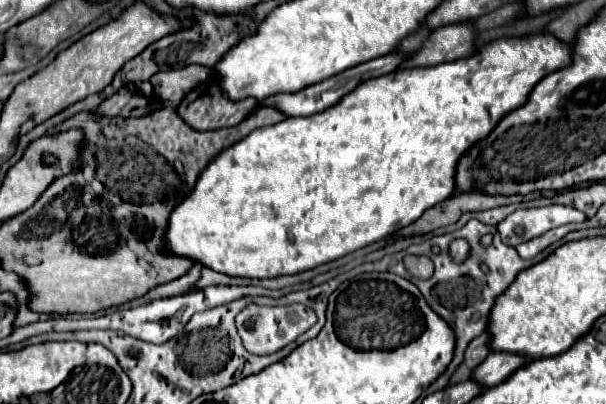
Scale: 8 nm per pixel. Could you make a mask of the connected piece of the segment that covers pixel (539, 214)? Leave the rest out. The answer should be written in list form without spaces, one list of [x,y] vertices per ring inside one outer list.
[[[552,204],[552,206],[512,212],[508,218],[504,218],[498,224],[498,234],[504,240],[504,244],[516,246],[520,242],[542,236],[552,228],[572,224],[572,222],[584,222],[584,220],[586,220],[586,214],[576,208]]]

